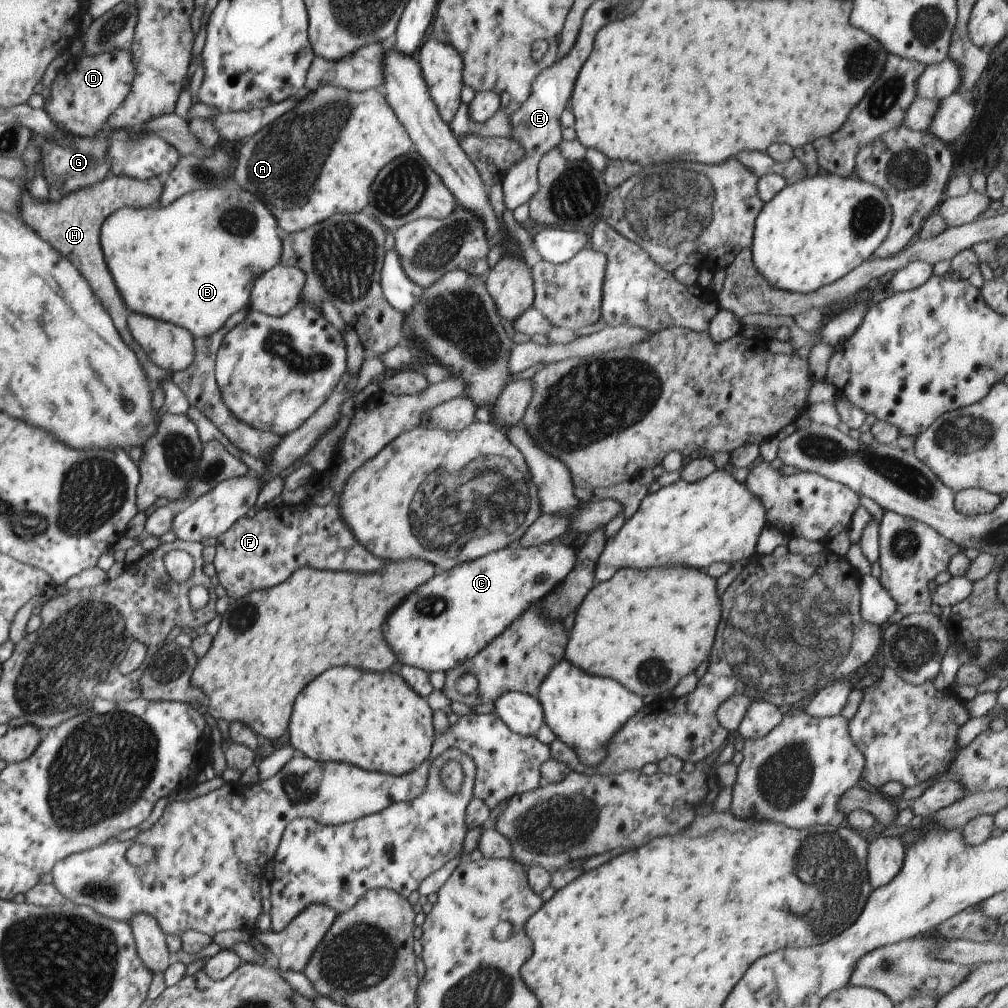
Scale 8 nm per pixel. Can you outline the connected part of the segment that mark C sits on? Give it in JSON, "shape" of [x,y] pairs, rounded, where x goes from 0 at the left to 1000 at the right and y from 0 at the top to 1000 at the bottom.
{"shape":[[[548,537],[531,543],[504,541],[472,556],[453,560],[445,566],[435,567],[408,587],[387,609],[381,625],[384,638],[400,660],[427,668],[434,665],[442,667],[459,655],[472,651],[516,610],[528,601],[534,601],[566,568],[572,557],[572,548],[573,544],[560,538]]]}

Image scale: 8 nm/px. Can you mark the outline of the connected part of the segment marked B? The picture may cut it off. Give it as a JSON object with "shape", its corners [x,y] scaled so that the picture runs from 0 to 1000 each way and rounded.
{"shape":[[[230,182],[212,186],[206,184],[203,188],[185,191],[166,205],[154,204],[153,206],[142,207],[121,205],[112,211],[113,214],[109,214],[109,218],[104,218],[105,226],[100,226],[100,246],[105,246],[104,257],[109,258],[108,269],[113,270],[112,277],[120,289],[120,294],[124,297],[124,302],[131,310],[152,313],[154,316],[167,318],[187,326],[193,335],[211,332],[214,328],[218,328],[236,309],[246,308],[251,284],[255,280],[255,276],[267,269],[271,264],[279,261],[281,232],[276,224],[276,219],[261,199],[257,199],[251,191],[239,188]]]}

